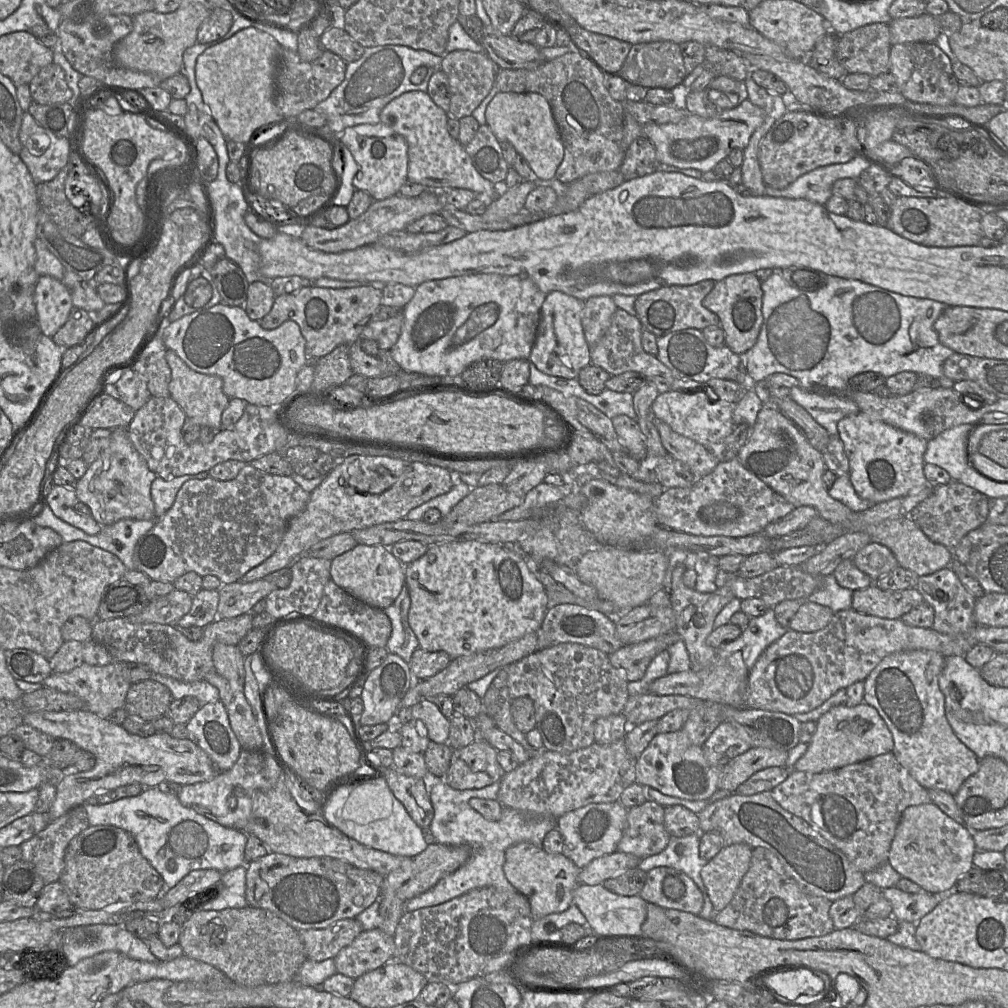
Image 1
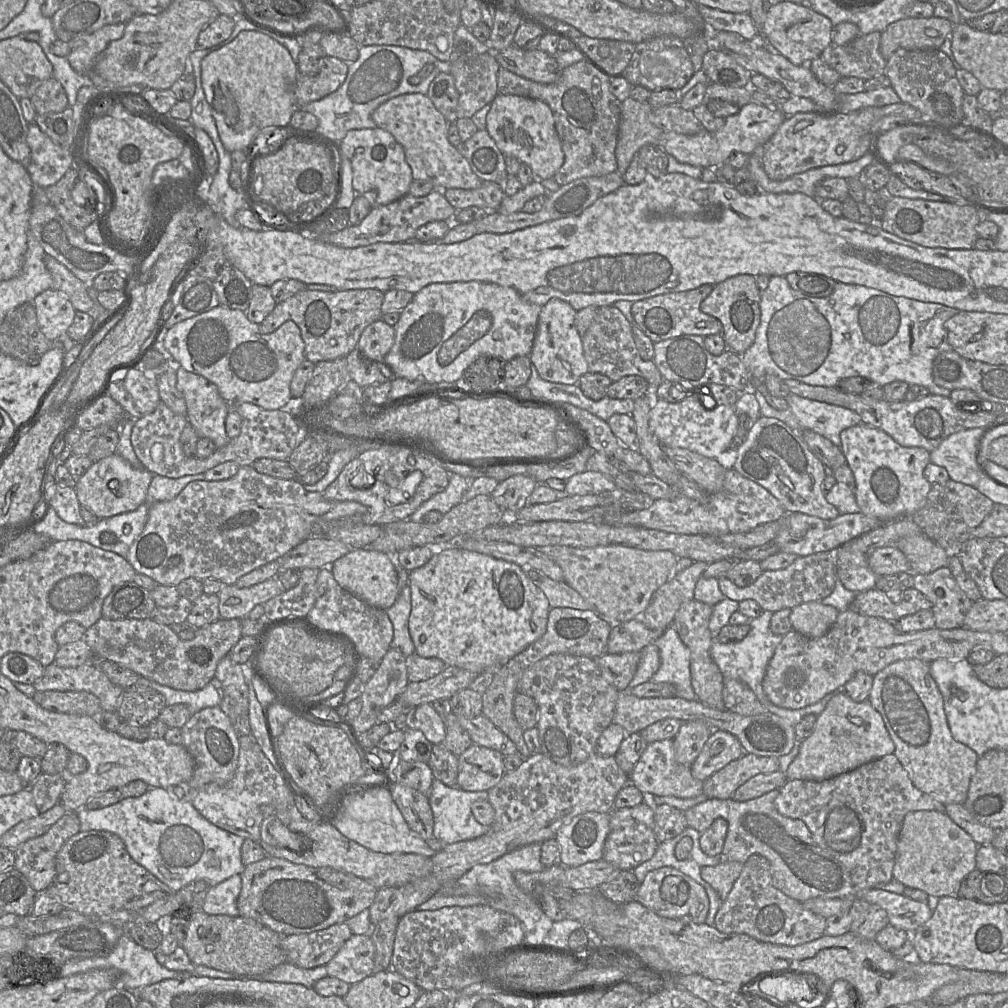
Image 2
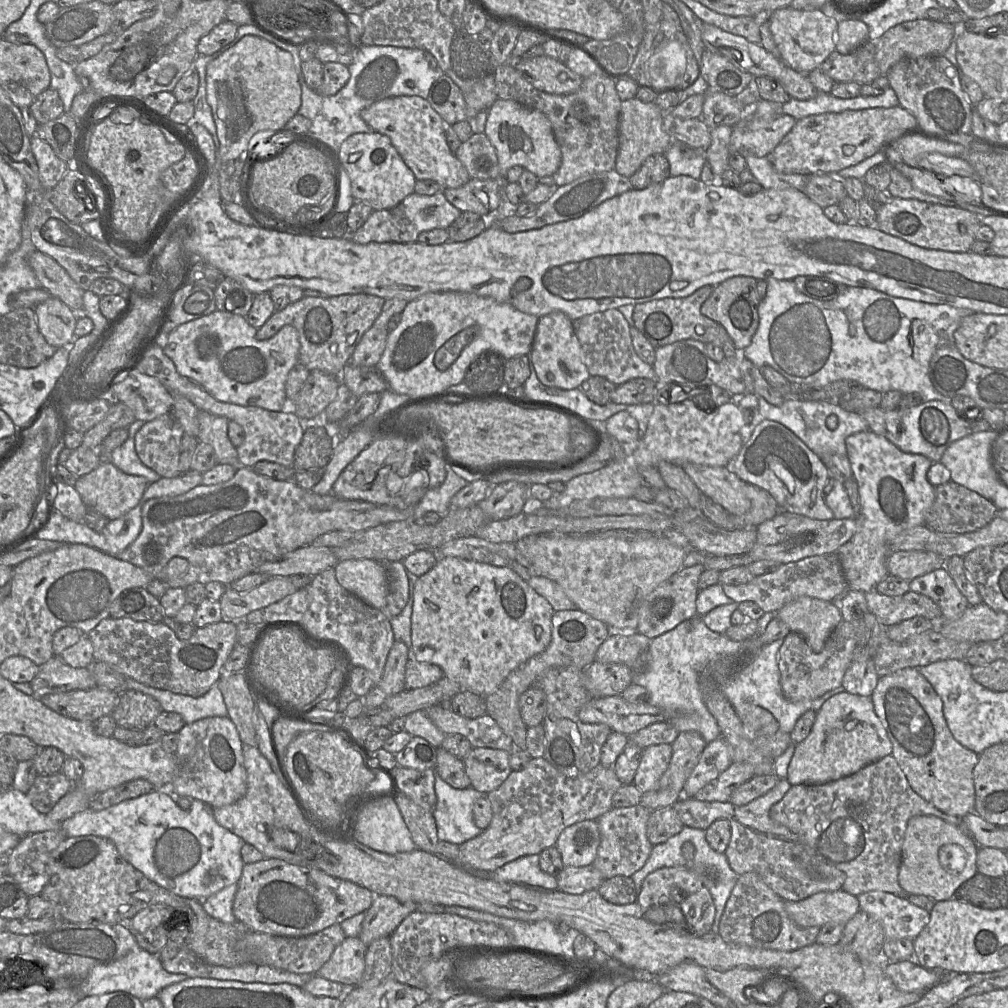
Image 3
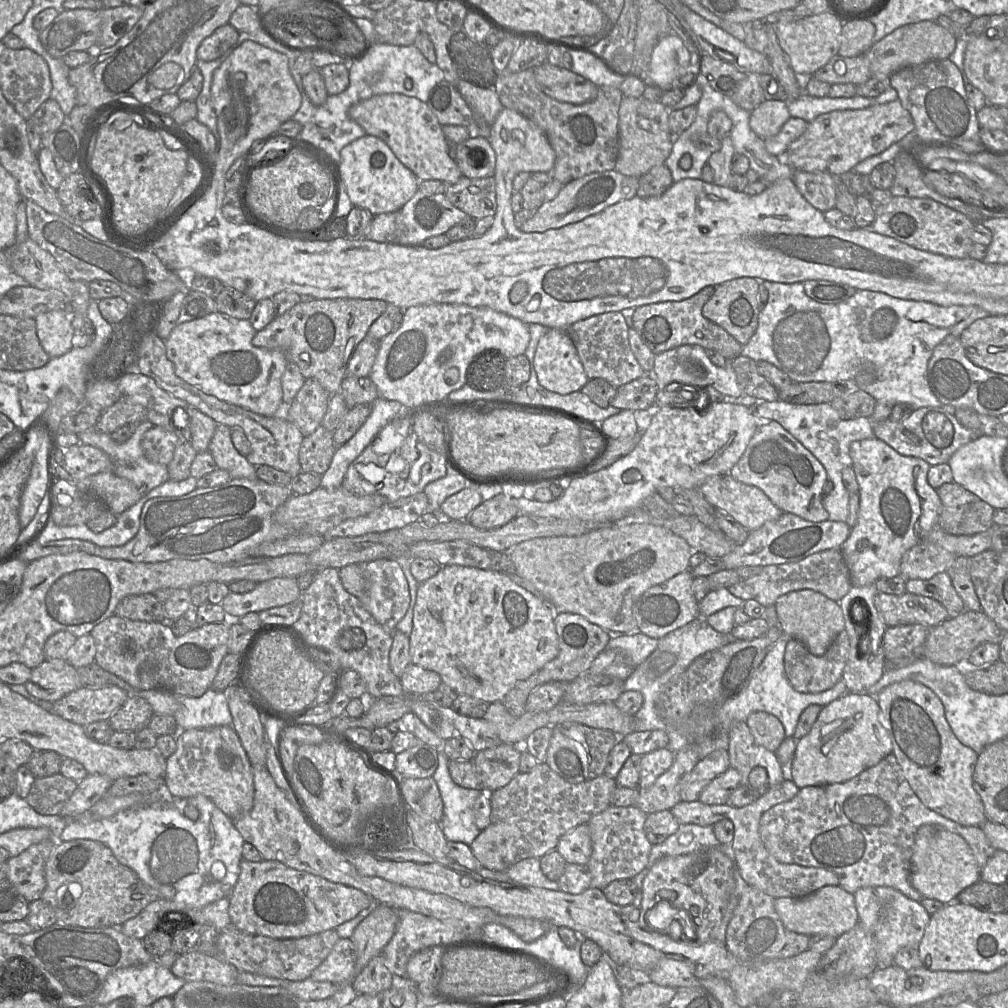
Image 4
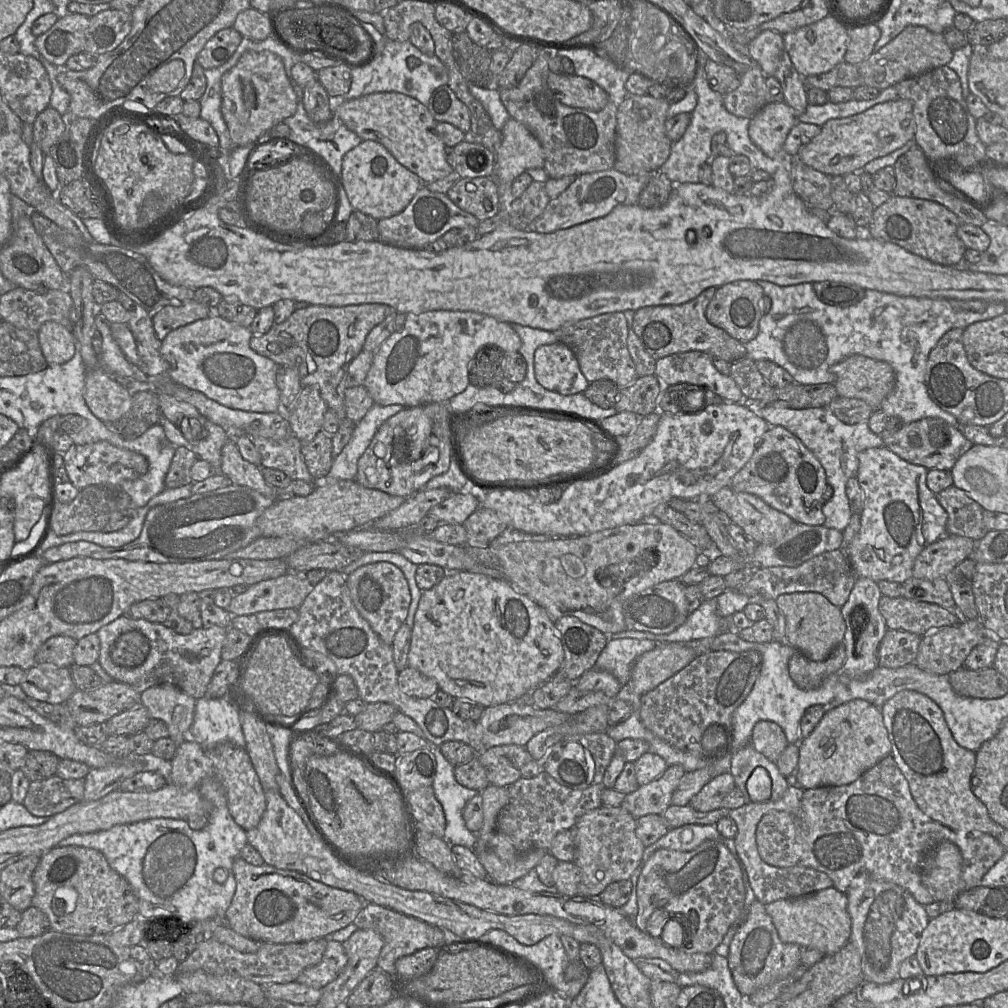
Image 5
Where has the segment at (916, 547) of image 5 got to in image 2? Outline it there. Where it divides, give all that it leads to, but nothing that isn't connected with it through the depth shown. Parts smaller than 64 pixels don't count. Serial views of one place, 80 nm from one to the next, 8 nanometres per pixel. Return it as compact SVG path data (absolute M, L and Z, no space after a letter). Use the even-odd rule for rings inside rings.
M863 422L842 430L840 439L841 450L855 477L860 512L889 522L911 517L924 504L932 487L924 476L930 452L922 447L902 446L885 431ZM851 542L837 548L837 577L855 593L874 588L878 579L869 567L868 553L855 549Z

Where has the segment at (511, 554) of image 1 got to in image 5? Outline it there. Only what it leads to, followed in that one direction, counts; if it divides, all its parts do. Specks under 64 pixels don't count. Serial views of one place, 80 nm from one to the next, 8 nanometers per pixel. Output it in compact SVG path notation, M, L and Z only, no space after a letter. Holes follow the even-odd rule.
M469 571L448 572L437 585L422 592L412 627L408 666L435 679L439 689L455 699L469 700L484 708L521 701L551 679L563 659L554 620L506 580Z

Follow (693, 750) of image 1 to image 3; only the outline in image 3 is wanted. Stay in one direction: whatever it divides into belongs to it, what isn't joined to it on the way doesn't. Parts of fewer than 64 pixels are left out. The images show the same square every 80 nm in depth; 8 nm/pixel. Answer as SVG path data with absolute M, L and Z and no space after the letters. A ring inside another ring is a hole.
M659 744L643 750L633 785L642 793L658 788L662 775L667 771L672 758L672 746Z

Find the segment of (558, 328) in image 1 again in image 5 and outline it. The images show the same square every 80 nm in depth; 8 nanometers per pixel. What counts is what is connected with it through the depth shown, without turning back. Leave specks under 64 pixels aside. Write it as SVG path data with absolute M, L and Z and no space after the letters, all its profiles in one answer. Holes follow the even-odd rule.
M559 341L536 349L534 368L538 383L561 395L583 393L589 384L574 352Z

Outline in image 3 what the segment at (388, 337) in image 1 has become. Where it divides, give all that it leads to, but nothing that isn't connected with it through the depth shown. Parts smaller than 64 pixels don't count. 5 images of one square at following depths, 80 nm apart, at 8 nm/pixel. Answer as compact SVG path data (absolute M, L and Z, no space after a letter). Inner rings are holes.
M372 326L357 344L349 363L357 367L375 367L386 348L389 331Z

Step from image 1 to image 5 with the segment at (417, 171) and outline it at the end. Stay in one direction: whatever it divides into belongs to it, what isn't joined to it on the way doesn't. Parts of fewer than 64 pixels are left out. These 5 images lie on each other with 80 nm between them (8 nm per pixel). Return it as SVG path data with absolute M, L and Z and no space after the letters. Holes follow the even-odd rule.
M398 92L372 93L372 94L365 95L365 96L356 98L356 99L345 101L344 103L342 103L341 105L338 106L337 115L340 118L340 120L345 124L345 126L349 130L356 133L362 139L362 141L363 140L373 140L373 141L376 141L376 142L379 142L380 144L382 144L401 165L403 165L405 168L407 168L411 172L415 173L422 180L422 182L424 184L429 184L429 183L435 182L437 180L443 179L446 176L450 175L452 172L454 172L454 169L449 165L449 163L446 160L446 155L445 155L446 146L445 146L444 142L441 140L441 138L436 133L436 129L435 129L436 123L441 123L441 122L436 122L436 120L430 113L427 106L423 105L418 100L416 100L410 96L407 96L405 94L398 93Z

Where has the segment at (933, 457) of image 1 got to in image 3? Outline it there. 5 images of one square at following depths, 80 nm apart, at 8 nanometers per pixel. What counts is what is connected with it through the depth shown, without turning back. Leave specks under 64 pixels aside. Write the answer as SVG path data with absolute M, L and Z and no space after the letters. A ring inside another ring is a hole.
M985 430L965 436L953 442L943 453L940 463L945 465L951 474L951 480L973 490L990 500L993 498L1001 480L993 466L992 444L997 432Z

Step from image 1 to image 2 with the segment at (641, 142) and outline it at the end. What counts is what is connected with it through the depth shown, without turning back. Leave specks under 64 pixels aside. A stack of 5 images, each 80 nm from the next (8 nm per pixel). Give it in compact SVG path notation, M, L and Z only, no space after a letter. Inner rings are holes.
M645 145L633 156L623 179L627 185L637 185L646 178L667 174L669 155L659 145Z

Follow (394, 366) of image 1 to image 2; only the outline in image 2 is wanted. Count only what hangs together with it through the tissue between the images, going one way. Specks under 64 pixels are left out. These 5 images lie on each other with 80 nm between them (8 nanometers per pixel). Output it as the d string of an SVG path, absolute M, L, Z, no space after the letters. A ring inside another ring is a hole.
M357 347L346 356L346 365L350 379L362 388L396 378L385 362L366 358Z

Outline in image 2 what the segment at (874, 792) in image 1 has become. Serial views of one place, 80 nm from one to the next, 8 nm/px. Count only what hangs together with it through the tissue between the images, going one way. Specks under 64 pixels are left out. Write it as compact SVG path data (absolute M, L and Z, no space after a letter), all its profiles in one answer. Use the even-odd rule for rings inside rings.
M893 753L827 780L787 780L779 789L775 806L781 815L802 820L806 824L815 843L846 868L856 895L878 888L880 884L893 878L897 841L907 813L919 810L945 812L943 803L922 792L912 783L907 771Z

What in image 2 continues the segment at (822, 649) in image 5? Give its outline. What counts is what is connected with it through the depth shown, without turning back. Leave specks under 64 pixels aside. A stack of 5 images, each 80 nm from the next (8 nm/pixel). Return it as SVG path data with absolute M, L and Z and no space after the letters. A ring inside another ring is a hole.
M812 601L792 608L789 619L792 630L810 638L819 638L829 631L838 613L833 606Z

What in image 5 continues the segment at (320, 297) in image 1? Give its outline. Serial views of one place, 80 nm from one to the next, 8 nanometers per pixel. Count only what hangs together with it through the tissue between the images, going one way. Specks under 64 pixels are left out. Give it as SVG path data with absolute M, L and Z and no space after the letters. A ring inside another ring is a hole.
M380 303L342 307L308 305L295 309L288 319L273 324L265 334L254 335L250 348L278 366L296 369L302 387L316 387L328 409L333 410L341 422L346 418L344 393L349 364L362 351L372 328L393 311L391 306Z

